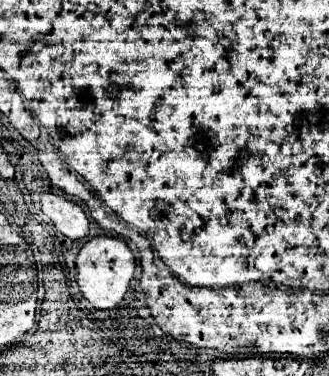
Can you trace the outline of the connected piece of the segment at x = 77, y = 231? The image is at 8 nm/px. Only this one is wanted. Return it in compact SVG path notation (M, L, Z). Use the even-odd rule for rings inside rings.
M41 193L37 197L41 201L41 211L55 225L55 231L63 233L69 239L87 237L89 219L85 217L83 209L77 203L67 201L63 195L55 195L55 193Z

